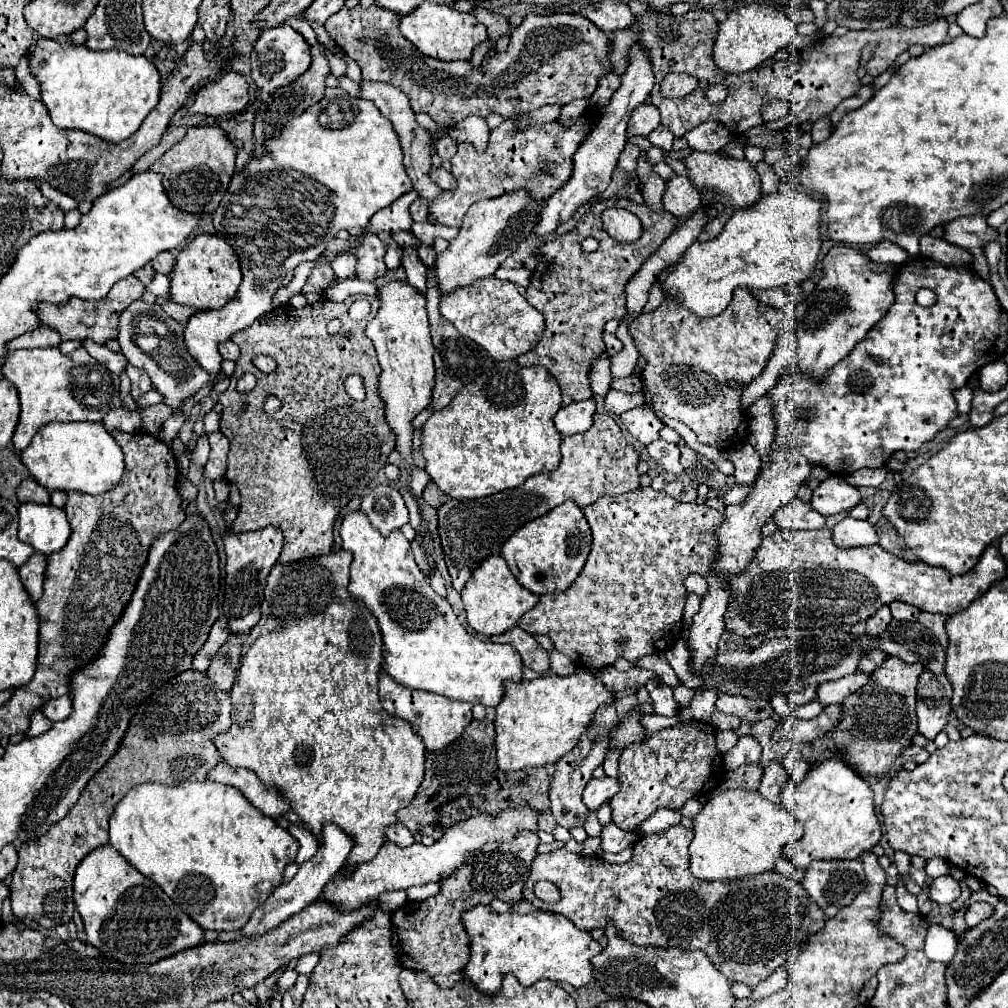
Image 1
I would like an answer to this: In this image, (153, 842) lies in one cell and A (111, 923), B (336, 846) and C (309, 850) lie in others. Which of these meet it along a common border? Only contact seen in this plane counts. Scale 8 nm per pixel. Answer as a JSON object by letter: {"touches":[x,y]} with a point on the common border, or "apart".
{"A":{"touches":[157,885]},"B":{"touches":[261,904]},"C":{"touches":[297,841]}}

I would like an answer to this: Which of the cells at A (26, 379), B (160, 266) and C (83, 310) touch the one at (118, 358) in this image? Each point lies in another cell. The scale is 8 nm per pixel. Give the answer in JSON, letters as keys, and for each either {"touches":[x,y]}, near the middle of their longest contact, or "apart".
{"A":{"touches":[99,362]},"B":"apart","C":{"touches":[93,341]}}

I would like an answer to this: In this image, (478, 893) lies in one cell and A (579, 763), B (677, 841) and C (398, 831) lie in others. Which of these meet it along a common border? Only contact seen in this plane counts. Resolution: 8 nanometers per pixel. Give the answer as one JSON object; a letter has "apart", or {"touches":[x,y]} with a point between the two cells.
{"A":"apart","B":{"touches":[527,877]},"C":"apart"}

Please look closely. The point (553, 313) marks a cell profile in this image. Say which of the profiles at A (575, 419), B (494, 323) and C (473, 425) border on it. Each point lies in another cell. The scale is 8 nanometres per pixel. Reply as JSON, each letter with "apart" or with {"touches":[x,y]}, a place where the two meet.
{"A":{"touches":[577,401]},"B":{"touches":[544,325]},"C":{"touches":[549,373]}}

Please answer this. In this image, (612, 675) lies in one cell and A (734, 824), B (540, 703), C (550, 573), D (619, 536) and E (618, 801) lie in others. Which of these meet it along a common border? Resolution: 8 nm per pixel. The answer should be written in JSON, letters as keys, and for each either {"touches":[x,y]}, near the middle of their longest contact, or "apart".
{"A":"apart","B":{"touches":[601,682]},"C":"apart","D":{"touches":[603,667]},"E":"apart"}

